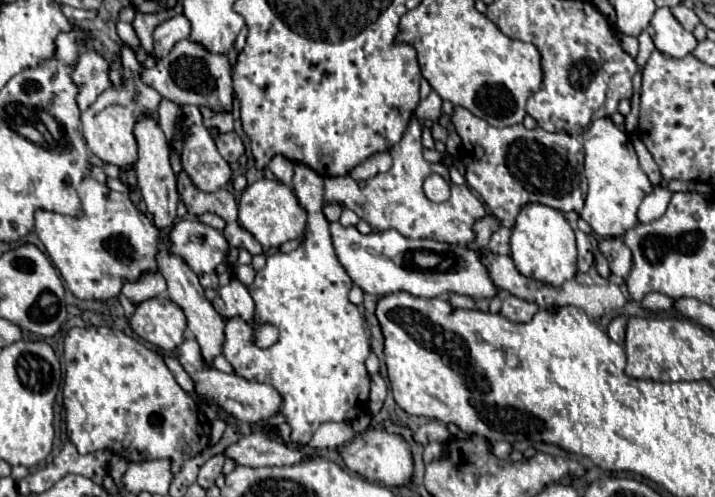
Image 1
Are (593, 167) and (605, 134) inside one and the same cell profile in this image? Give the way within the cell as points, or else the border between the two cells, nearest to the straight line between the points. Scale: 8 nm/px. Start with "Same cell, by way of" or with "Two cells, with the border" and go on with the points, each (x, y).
Same cell, by way of (602, 151)

